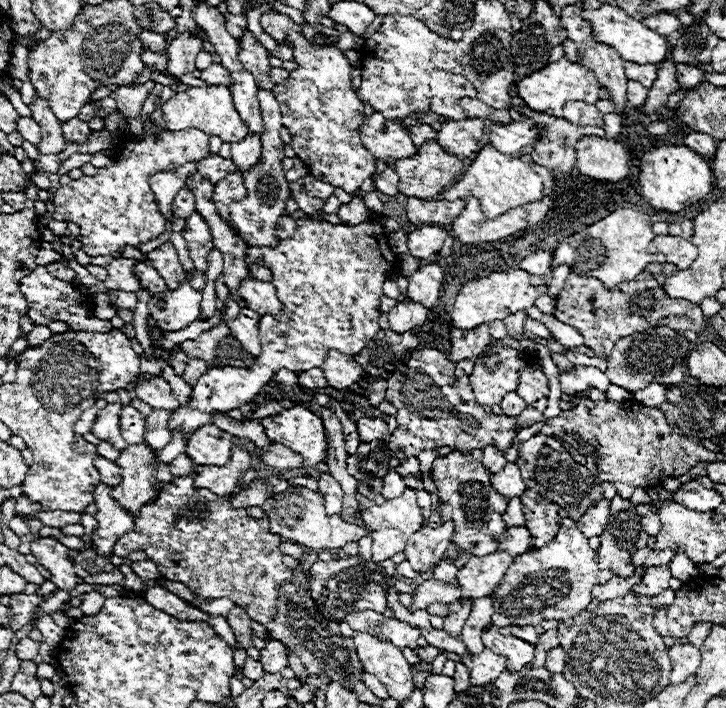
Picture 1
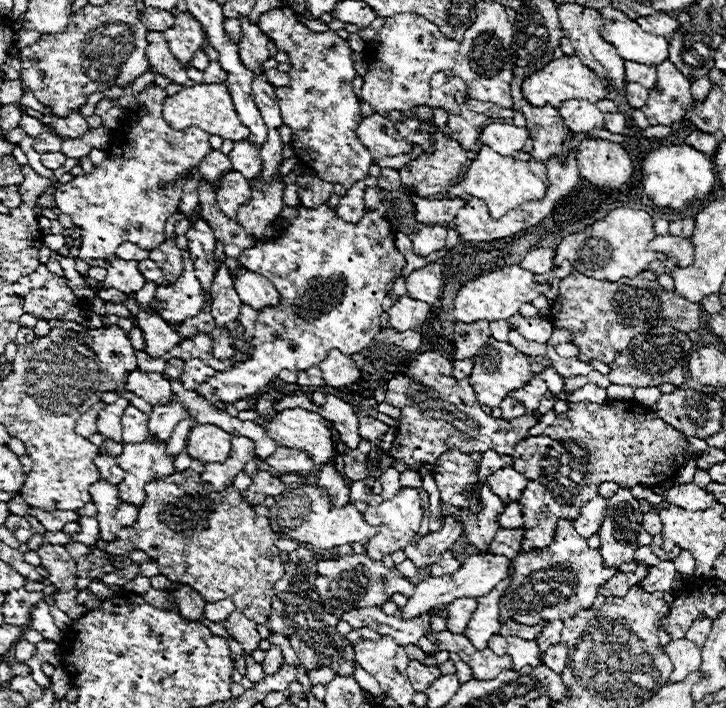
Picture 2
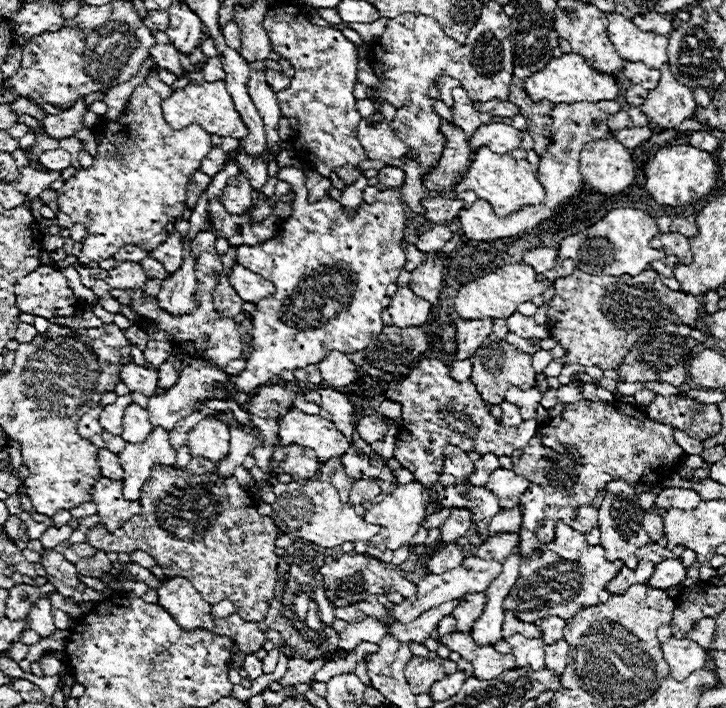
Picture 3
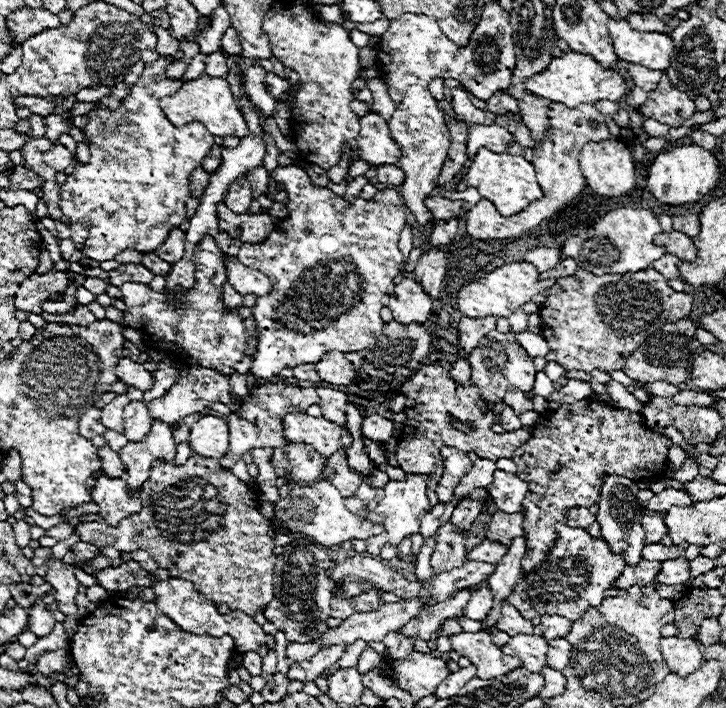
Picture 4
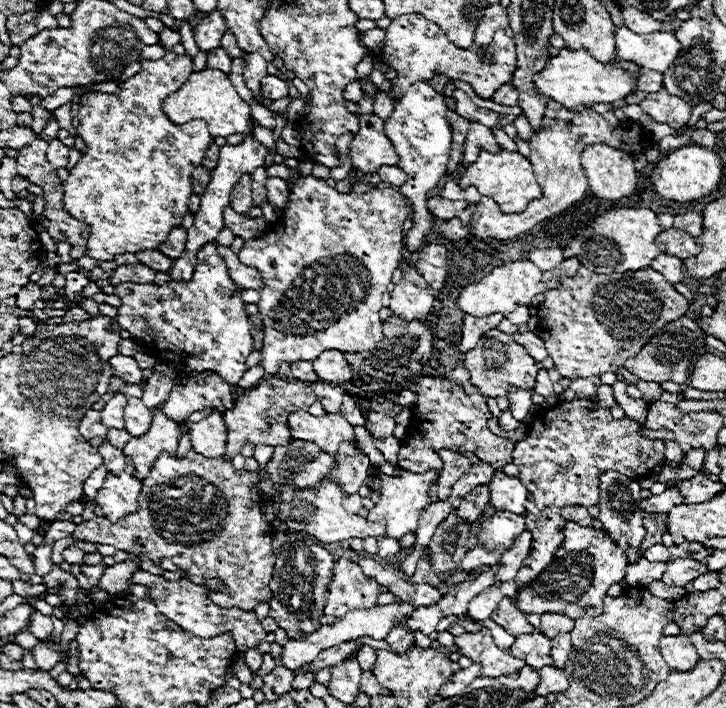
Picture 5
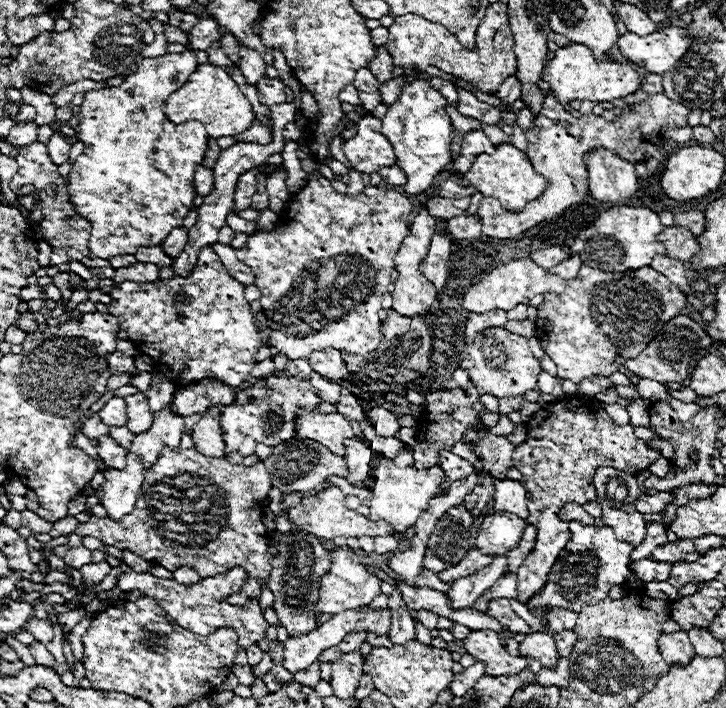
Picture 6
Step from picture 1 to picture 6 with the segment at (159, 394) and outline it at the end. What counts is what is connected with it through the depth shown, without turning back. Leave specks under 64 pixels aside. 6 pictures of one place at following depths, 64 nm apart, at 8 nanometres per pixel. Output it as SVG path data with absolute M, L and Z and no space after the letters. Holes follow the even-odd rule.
M114 352L114 354L108 354L106 360L108 360L108 366L112 372L126 372L130 376L136 374L136 362L132 356L126 356L122 352Z

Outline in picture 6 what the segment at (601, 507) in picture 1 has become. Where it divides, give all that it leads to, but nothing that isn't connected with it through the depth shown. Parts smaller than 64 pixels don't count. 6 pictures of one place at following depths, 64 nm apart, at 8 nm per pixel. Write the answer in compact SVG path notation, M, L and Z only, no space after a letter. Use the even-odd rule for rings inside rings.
M576 502L564 504L562 510L560 510L560 518L562 518L564 522L576 520L576 522L582 522L584 526L592 526L592 524L594 524L594 518L592 518L580 504L576 504Z

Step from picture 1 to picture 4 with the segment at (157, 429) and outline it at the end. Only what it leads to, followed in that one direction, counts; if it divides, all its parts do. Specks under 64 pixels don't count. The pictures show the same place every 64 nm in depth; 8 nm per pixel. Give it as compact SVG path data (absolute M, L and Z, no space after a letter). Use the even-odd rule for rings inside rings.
M194 364L194 366L182 368L176 384L162 398L156 398L156 400L148 402L148 410L150 410L154 420L160 420L160 422L166 422L166 424L172 426L178 420L182 420L182 418L186 418L186 416L190 416L194 412L202 412L212 402L222 402L222 404L230 406L232 400L234 400L234 396L232 396L226 374Z

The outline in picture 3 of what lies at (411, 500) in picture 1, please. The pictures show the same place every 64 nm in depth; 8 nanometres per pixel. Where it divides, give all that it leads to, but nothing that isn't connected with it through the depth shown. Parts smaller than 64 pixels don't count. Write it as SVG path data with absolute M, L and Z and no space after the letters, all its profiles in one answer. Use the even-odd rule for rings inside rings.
M420 482L398 484L396 490L392 492L392 496L386 496L384 502L372 506L364 514L366 522L382 526L381 531L367 542L367 553L374 558L380 558L385 550L398 550L400 546L410 544L412 536L418 532L418 528L426 516L426 506L428 504L424 498L424 486ZM380 544L384 544L386 548L380 548Z

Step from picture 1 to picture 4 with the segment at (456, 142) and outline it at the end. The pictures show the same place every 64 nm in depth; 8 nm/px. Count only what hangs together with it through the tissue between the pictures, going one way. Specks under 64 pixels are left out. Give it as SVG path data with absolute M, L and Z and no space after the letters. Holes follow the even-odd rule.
M454 88L452 90L452 106L454 106L454 112L456 112L456 118L464 124L494 124L494 118L496 114L492 112L484 112L480 108L474 108L470 98L468 98L468 92L462 90L462 88Z

